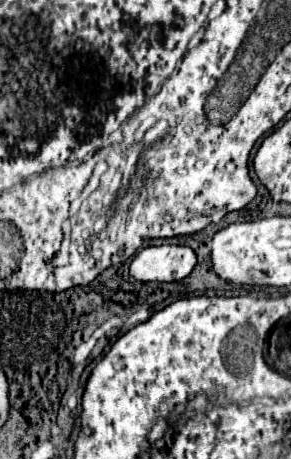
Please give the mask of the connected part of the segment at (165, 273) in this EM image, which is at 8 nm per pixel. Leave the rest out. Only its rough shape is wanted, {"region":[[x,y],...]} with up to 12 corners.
{"region":[[148,246],[130,264],[138,282],[174,282],[196,264],[188,246]]}

